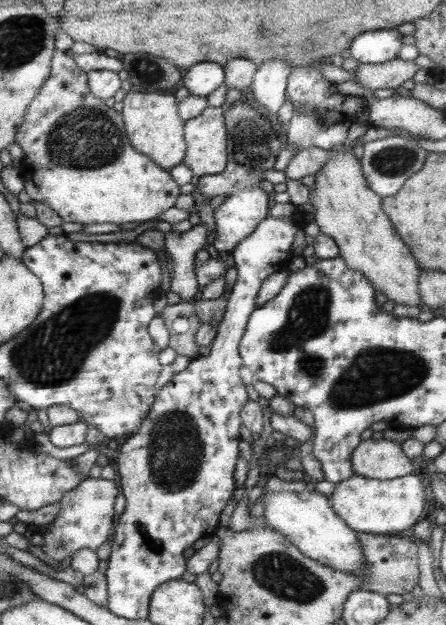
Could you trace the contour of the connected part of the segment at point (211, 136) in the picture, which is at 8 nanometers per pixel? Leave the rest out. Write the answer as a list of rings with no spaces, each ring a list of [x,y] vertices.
[[[225,106],[208,107],[199,116],[185,120],[187,142],[184,164],[195,176],[221,174],[227,165],[227,130],[224,122]]]

